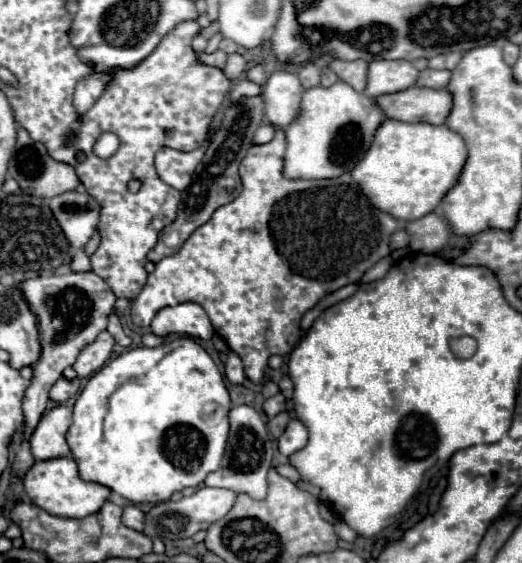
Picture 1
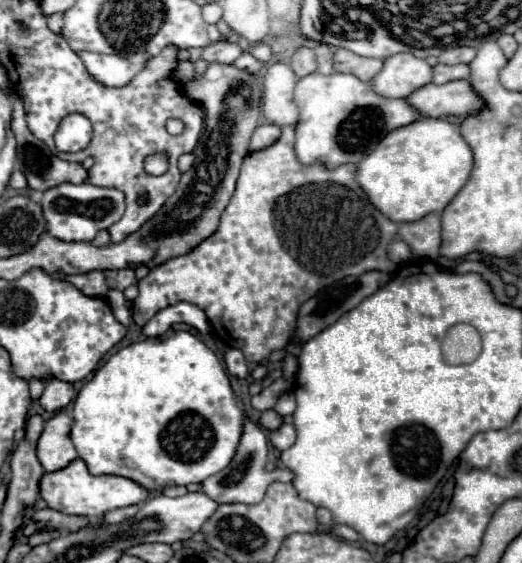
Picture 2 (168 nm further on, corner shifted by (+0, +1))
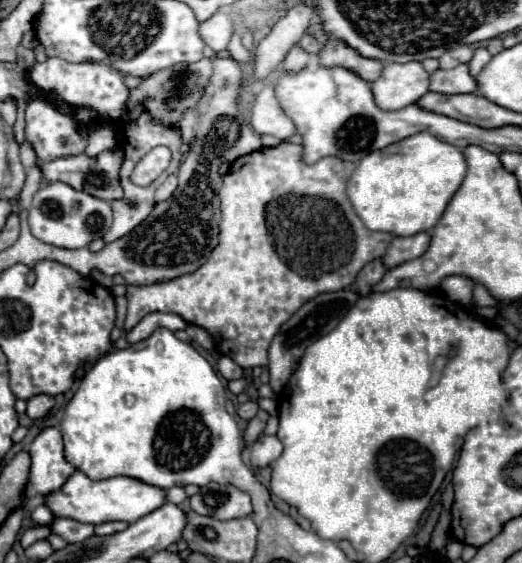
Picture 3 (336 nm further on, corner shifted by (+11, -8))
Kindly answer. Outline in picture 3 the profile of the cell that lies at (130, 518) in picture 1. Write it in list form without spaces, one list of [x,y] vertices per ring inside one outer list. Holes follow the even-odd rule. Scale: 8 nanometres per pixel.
[[[100,523],[100,525],[96,525],[96,533],[98,535],[112,535],[112,533],[116,533],[116,531],[124,531],[128,525],[126,523]]]

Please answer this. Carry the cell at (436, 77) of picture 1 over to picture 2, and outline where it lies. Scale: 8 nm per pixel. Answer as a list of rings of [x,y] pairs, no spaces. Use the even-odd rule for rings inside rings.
[[[437,64],[433,68],[433,82],[435,84],[445,84],[451,80],[459,78],[469,78],[469,68],[467,64],[457,64],[457,66],[447,66],[447,64]]]

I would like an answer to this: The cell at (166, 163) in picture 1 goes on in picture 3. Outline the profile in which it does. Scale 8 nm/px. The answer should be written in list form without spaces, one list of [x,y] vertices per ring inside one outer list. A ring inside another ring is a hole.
[[[170,175],[170,177],[168,177],[168,179],[158,187],[158,191],[156,191],[156,203],[160,203],[160,201],[168,199],[168,197],[176,191],[176,185],[178,185],[176,175]]]

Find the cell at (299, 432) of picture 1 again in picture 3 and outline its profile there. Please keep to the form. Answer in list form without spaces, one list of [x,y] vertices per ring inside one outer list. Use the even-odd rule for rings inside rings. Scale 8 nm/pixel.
[[[260,435],[250,447],[250,465],[254,469],[262,469],[276,461],[282,453],[282,443],[276,435]]]

